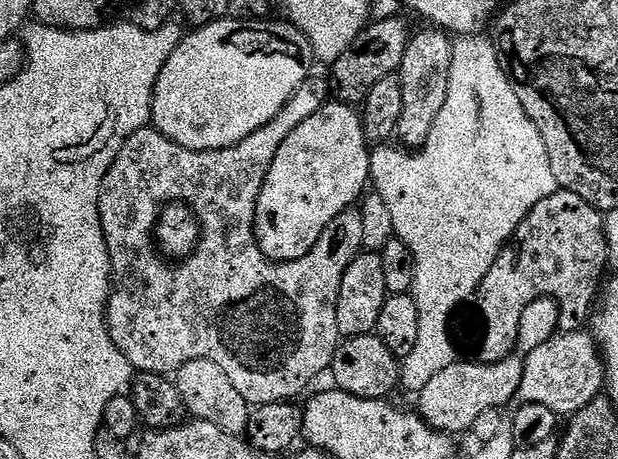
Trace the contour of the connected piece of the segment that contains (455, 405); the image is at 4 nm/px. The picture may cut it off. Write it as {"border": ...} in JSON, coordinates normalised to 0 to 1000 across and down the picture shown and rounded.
{"border":[[[890,647],[867,651],[867,656],[861,658],[859,664],[848,675],[846,691],[841,693],[840,717],[837,719],[837,754],[833,758],[837,771],[828,771],[822,780],[811,782],[809,789],[803,791],[783,791],[775,784],[764,784],[764,789],[736,784],[720,800],[718,806],[712,806],[676,856],[673,867],[673,871],[676,871],[676,902],[696,932],[707,941],[720,941],[727,948],[739,950],[738,946],[744,941],[754,939],[756,943],[762,939],[770,913],[777,911],[785,893],[811,891],[816,887],[816,880],[825,871],[828,876],[837,865],[841,832],[846,830],[850,778],[858,771],[861,763],[867,760],[867,756],[887,745],[888,736],[901,730],[905,721],[903,706],[903,658]]]}

